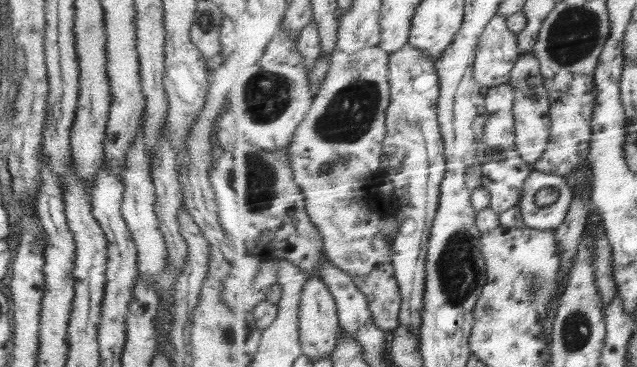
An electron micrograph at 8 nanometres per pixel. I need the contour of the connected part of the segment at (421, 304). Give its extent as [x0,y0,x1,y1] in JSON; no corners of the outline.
[384,42,449,342]

